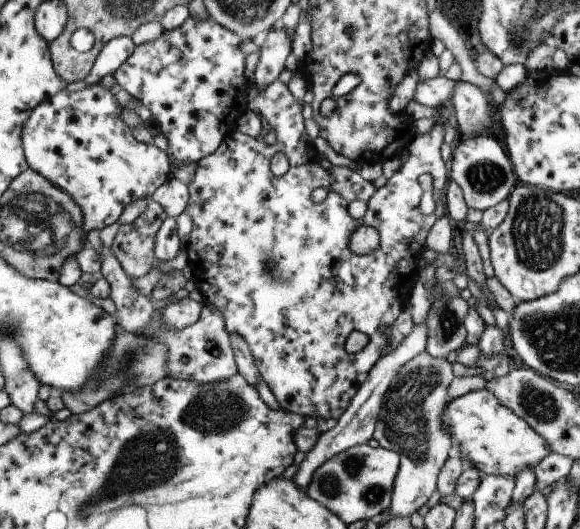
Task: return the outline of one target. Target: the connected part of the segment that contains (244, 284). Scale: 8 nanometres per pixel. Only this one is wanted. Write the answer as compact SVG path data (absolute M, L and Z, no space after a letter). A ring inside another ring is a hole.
M280 80L275 81L272 85L269 85L260 94L254 94L254 98L250 100L249 109L259 112L271 127L271 132L276 138L274 145L268 145L264 138L253 138L243 133L236 132L232 134L231 138L225 140L220 146L219 150L216 150L215 154L205 157L198 166L196 174L194 174L194 181L192 184L188 184L190 188L190 202L188 208L186 208L187 215L191 218L193 228L189 234L185 250L187 253L187 266L192 271L192 280L195 282L195 288L200 291L203 296L203 304L215 307L224 318L227 324L227 330L232 333L240 334L246 340L246 343L251 349L252 355L256 360L256 365L260 370L262 379L268 385L272 393L274 394L278 404L282 406L286 411L295 414L300 414L302 417L306 417L310 422L316 419L333 420L337 422L350 408L352 400L355 395L359 393L360 388L368 381L369 374L375 365L385 356L385 351L390 345L390 338L392 337L392 330L394 324L398 321L398 318L402 315L402 312L411 305L411 297L416 284L420 278L420 266L419 260L422 258L422 252L427 248L427 239L430 232L434 227L434 224L440 218L445 216L444 207L444 190L447 181L446 169L447 164L444 163L442 158L442 144L444 144L444 127L442 124L436 123L436 126L432 127L428 133L419 135L412 145L409 146L409 158L408 161L392 176L384 188L380 188L372 200L370 200L370 210L366 214L364 220L354 220L348 212L348 200L343 198L338 192L332 190L332 176L330 170L326 170L320 160L318 160L318 150L314 146L314 140L310 138L310 134L306 132L306 126L304 126L304 114L302 114L303 103L298 101L294 94L289 90L289 87ZM281 152L286 156L289 162L288 171L278 178L274 176L274 172L270 170L270 160ZM424 173L432 174L433 183L435 185L435 200L436 210L429 216L424 216L420 212L420 200L422 200L422 186L418 182L418 178ZM325 187L329 190L327 199L320 204L316 204L312 200L312 192L316 188ZM360 226L370 226L376 228L376 231L381 237L381 246L374 250L370 255L358 255L352 252L350 249L350 242L352 234L360 228ZM358 331L368 336L368 344L356 354L348 354L344 350L346 346L346 340L352 332Z

